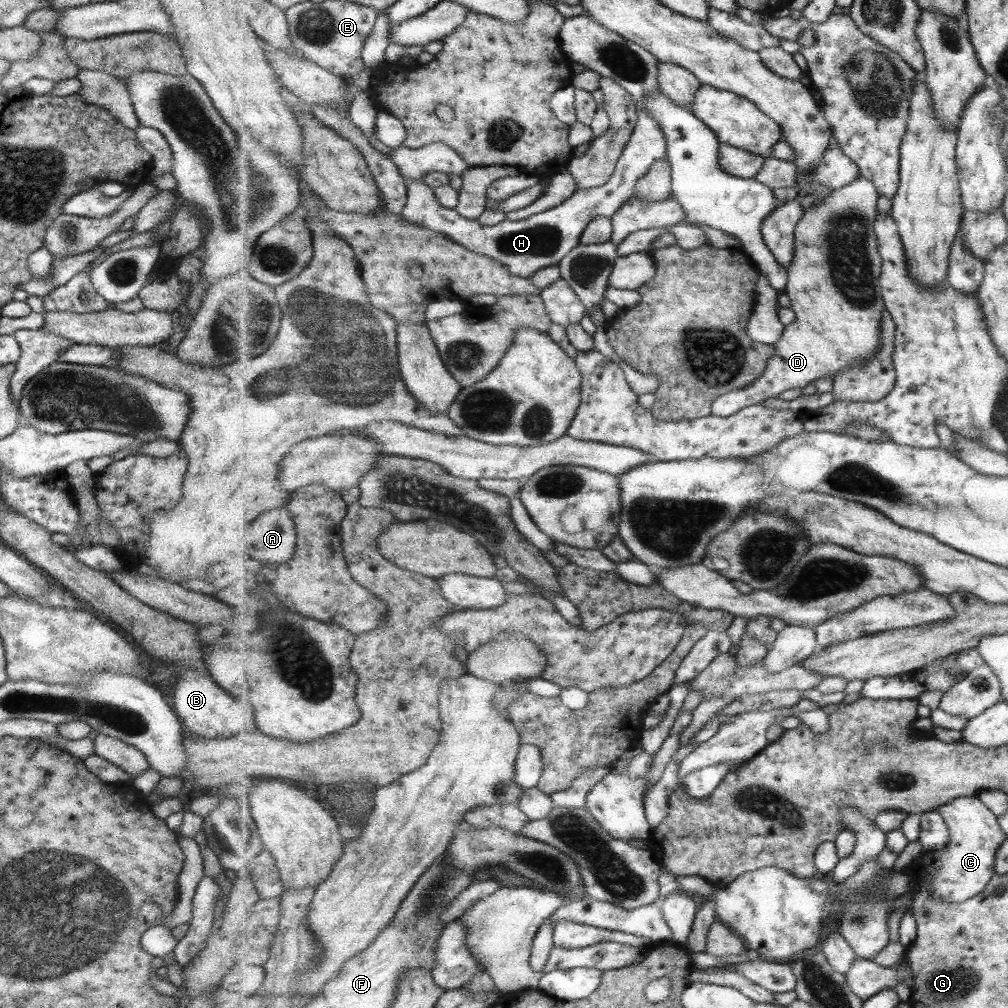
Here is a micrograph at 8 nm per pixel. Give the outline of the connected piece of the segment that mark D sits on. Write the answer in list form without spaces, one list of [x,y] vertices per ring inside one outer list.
[[[859,177],[855,182],[850,182],[847,186],[840,189],[833,189],[828,197],[823,199],[814,207],[809,207],[803,218],[797,224],[795,229],[796,245],[795,245],[795,258],[792,265],[788,268],[788,285],[786,286],[785,293],[790,298],[790,307],[796,312],[795,322],[787,326],[783,330],[783,337],[781,341],[777,342],[777,357],[774,357],[769,361],[765,373],[760,376],[753,384],[745,387],[745,389],[731,391],[731,393],[723,394],[721,397],[715,399],[713,403],[712,414],[715,416],[721,416],[723,418],[732,417],[734,414],[740,412],[741,409],[748,409],[749,406],[762,404],[768,399],[779,397],[781,394],[787,392],[787,390],[793,388],[804,389],[809,386],[811,382],[820,378],[830,379],[835,378],[841,374],[843,370],[847,368],[853,368],[853,366],[865,366],[869,360],[877,358],[879,350],[881,350],[881,336],[883,336],[883,324],[882,318],[886,311],[886,304],[884,303],[884,297],[880,287],[880,276],[882,275],[882,256],[880,255],[880,247],[878,242],[878,236],[876,233],[876,218],[879,213],[880,191],[876,189],[875,183],[865,177]]]

